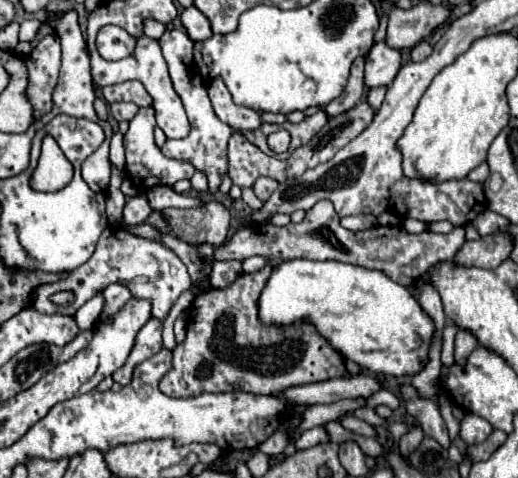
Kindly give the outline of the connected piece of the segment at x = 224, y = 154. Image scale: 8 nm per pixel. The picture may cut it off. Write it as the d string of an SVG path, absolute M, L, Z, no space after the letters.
M166 29L164 35L158 39L158 45L162 49L162 55L164 55L166 63L168 63L170 79L174 83L174 89L180 95L180 99L184 103L184 109L186 109L186 115L188 115L188 121L190 121L190 135L186 139L168 139L162 147L162 153L170 159L188 161L198 171L206 173L208 193L216 195L224 175L228 173L228 139L232 135L232 129L216 117L216 113L214 113L214 109L208 101L206 81L202 79L202 75L196 69L194 59L192 59L194 43L190 41L190 37L182 29Z

